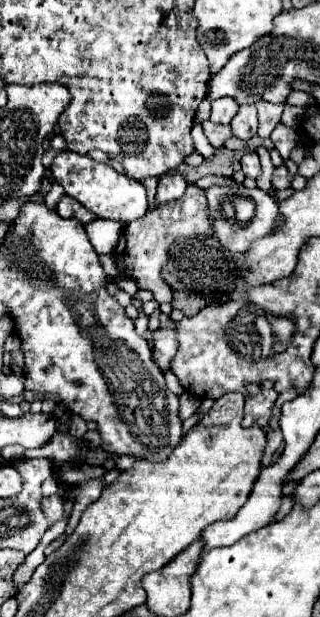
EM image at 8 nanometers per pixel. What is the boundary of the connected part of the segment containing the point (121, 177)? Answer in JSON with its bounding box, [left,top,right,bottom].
[51,150,149,224]

